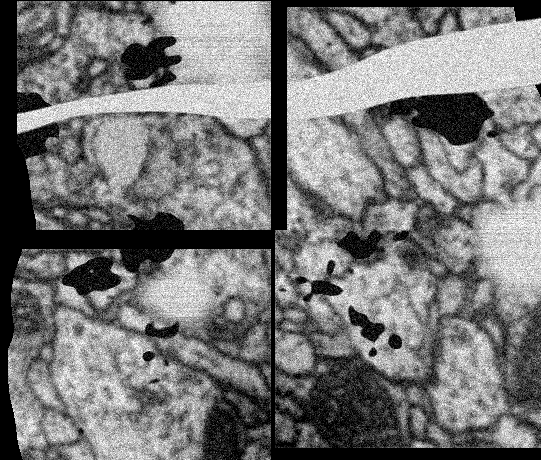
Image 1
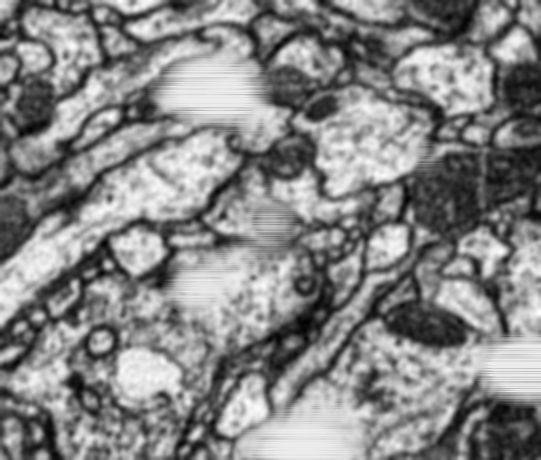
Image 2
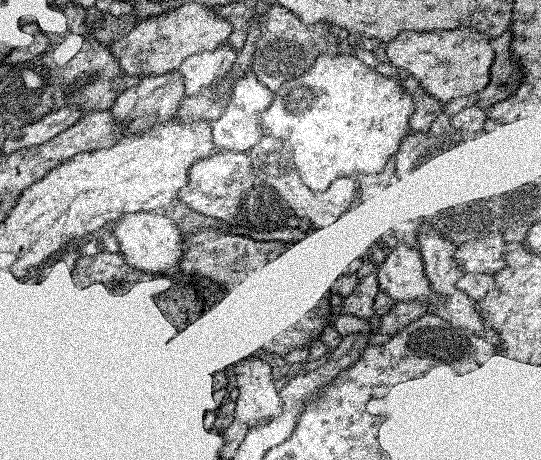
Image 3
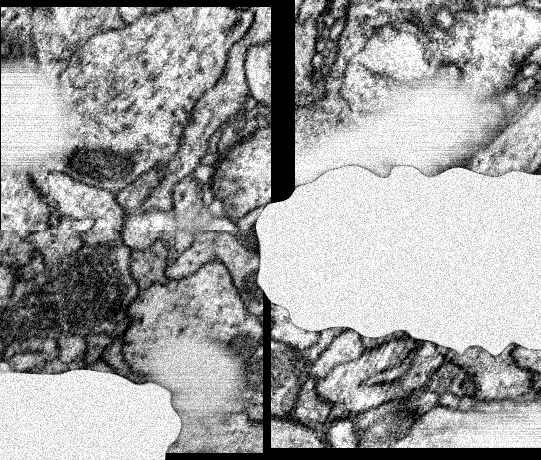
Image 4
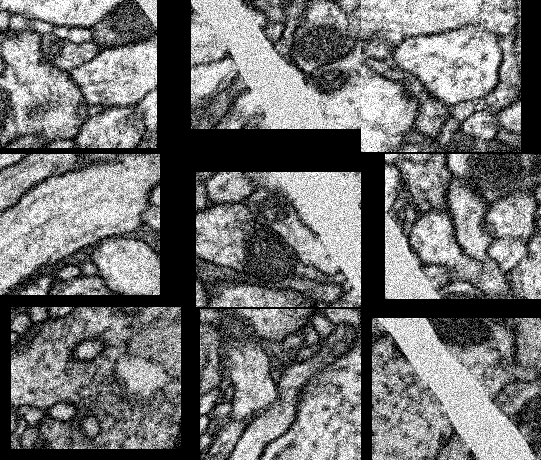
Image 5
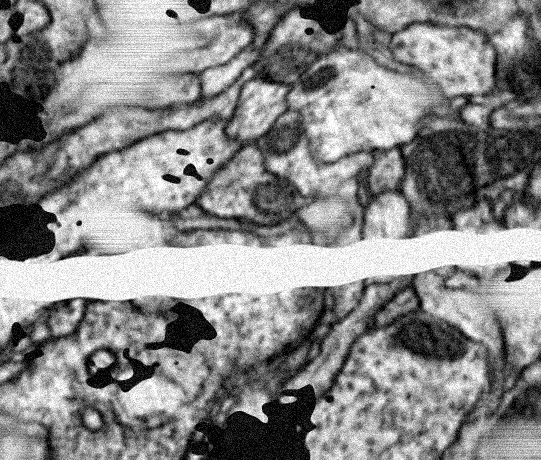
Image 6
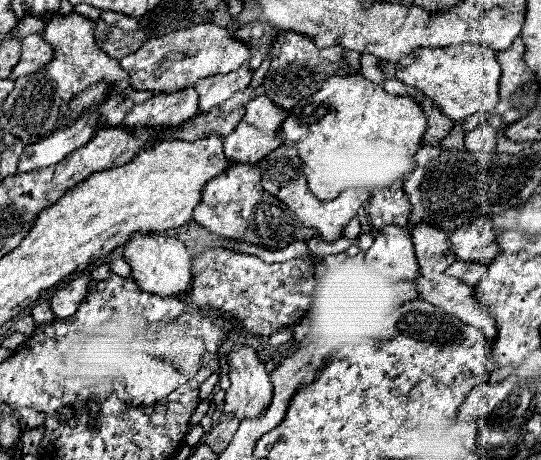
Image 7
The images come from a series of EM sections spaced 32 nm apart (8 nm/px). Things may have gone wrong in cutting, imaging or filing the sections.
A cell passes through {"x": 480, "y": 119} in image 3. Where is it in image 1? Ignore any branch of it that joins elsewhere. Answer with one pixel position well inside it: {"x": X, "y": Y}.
{"x": 420, "y": 420}

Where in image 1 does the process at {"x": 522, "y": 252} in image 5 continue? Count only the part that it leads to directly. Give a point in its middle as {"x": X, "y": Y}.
{"x": 283, "y": 426}

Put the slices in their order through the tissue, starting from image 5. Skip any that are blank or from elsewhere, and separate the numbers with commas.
5, 3, 7, 4, 6, 2, 1

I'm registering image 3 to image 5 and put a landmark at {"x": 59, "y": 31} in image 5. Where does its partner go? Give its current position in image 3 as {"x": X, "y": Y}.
{"x": 102, "y": 4}

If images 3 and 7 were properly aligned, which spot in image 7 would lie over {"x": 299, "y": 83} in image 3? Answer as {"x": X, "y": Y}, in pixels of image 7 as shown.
{"x": 310, "y": 101}

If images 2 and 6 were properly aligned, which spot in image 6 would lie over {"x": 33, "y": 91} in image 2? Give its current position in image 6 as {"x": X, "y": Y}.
{"x": 30, "y": 52}

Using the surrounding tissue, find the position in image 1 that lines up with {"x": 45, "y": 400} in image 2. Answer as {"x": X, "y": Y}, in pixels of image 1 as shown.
{"x": 72, "y": 41}

